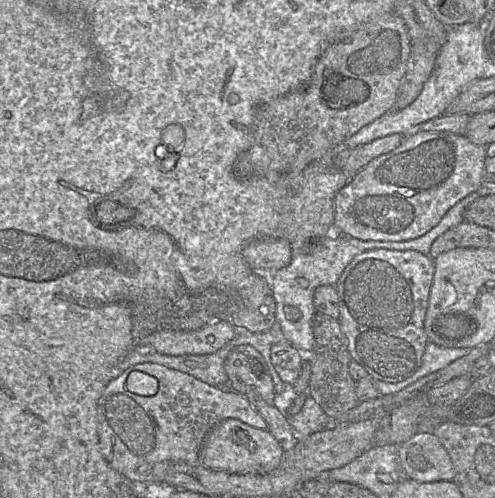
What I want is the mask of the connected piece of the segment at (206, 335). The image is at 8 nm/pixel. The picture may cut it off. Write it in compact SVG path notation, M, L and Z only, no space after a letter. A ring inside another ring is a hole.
M227 319L189 331L159 330L139 343L149 343L158 353L165 355L207 355L221 349L234 336L235 327Z

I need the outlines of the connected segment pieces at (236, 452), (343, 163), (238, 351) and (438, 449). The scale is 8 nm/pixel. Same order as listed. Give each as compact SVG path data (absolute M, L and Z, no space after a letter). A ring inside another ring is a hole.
M229 418L209 431L200 450L199 462L207 468L235 474L268 474L280 465L284 453L285 450L268 430Z
M390 134L352 149L341 148L334 153L333 164L352 179L374 158L395 149L405 138Z
M239 345L228 354L224 368L231 388L243 396L259 395L268 404L274 403L272 376L263 356L250 345Z
M416 433L400 445L400 465L407 478L418 482L452 481L454 464L440 439L431 433Z

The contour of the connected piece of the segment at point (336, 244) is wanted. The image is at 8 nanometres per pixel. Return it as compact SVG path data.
M476 191L470 193L451 207L435 227L423 236L412 240L365 241L353 238L347 234L338 234L338 232L334 231L327 237L312 241L305 250L293 251L290 264L269 275L269 287L276 303L276 323L282 330L286 340L303 354L315 349L316 341L312 329L312 318L316 313L313 304L314 291L322 285L335 286L344 269L355 256L365 251L379 248L399 251L414 250L429 256L432 243L444 232L465 221L465 210L479 196Z

